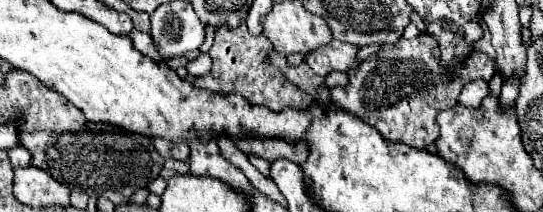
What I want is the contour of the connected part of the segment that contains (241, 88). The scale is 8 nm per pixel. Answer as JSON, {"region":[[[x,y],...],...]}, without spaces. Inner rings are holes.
{"region":[[[241,23],[237,29],[219,27],[215,31],[215,43],[209,51],[213,59],[213,67],[207,75],[195,79],[195,87],[207,89],[213,93],[229,95],[229,93],[241,93],[251,105],[265,105],[271,111],[283,111],[283,109],[307,109],[313,103],[313,97],[305,91],[301,91],[295,83],[291,83],[285,73],[281,73],[271,61],[269,55],[273,53],[273,45],[267,37],[257,35],[253,37],[247,31],[247,25]]]}

